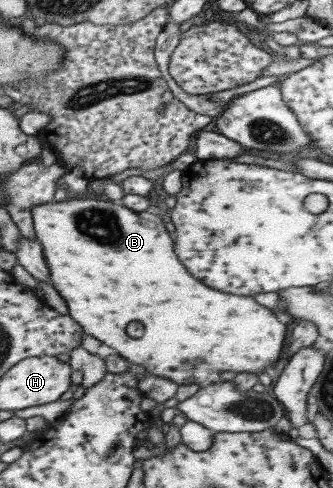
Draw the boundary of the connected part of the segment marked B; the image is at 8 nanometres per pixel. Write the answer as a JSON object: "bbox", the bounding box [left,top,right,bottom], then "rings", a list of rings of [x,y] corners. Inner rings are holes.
{"bbox":[31,196,288,386],"rings":[[[77,196],[75,199],[68,198],[60,202],[52,201],[50,203],[38,204],[33,207],[31,211],[33,213],[33,220],[35,225],[36,239],[38,239],[43,245],[43,251],[46,253],[46,261],[48,261],[48,267],[50,267],[50,273],[52,273],[52,281],[56,285],[56,289],[60,291],[60,295],[66,299],[68,307],[70,307],[70,315],[74,319],[78,319],[78,323],[82,323],[82,327],[86,329],[85,333],[104,341],[106,346],[116,350],[122,358],[128,360],[130,363],[140,363],[140,365],[146,365],[152,361],[152,355],[158,351],[158,347],[166,345],[168,343],[168,351],[170,347],[176,349],[176,355],[182,355],[182,365],[178,367],[180,371],[170,371],[168,378],[174,383],[178,383],[179,386],[183,386],[184,383],[188,383],[190,375],[188,375],[188,369],[192,371],[192,365],[194,365],[194,371],[196,371],[196,381],[200,385],[208,385],[212,383],[218,383],[219,375],[230,377],[232,375],[252,373],[254,375],[260,375],[265,370],[265,367],[271,365],[275,367],[274,363],[280,359],[282,351],[284,351],[284,345],[286,345],[286,335],[288,335],[288,329],[282,321],[278,321],[274,317],[274,313],[260,305],[256,299],[252,297],[246,297],[246,295],[230,295],[230,293],[224,293],[224,291],[218,291],[218,289],[212,289],[208,287],[206,283],[202,283],[200,279],[196,279],[194,275],[190,275],[190,271],[184,267],[184,263],[178,259],[176,251],[174,251],[174,239],[172,235],[168,233],[166,225],[164,225],[164,219],[160,215],[152,215],[150,211],[137,212],[129,207],[122,207],[122,204],[114,203],[110,199],[92,199],[92,197]],[[132,321],[140,321],[144,323],[146,327],[146,337],[142,339],[134,339],[126,333],[126,327],[132,323]]]}

